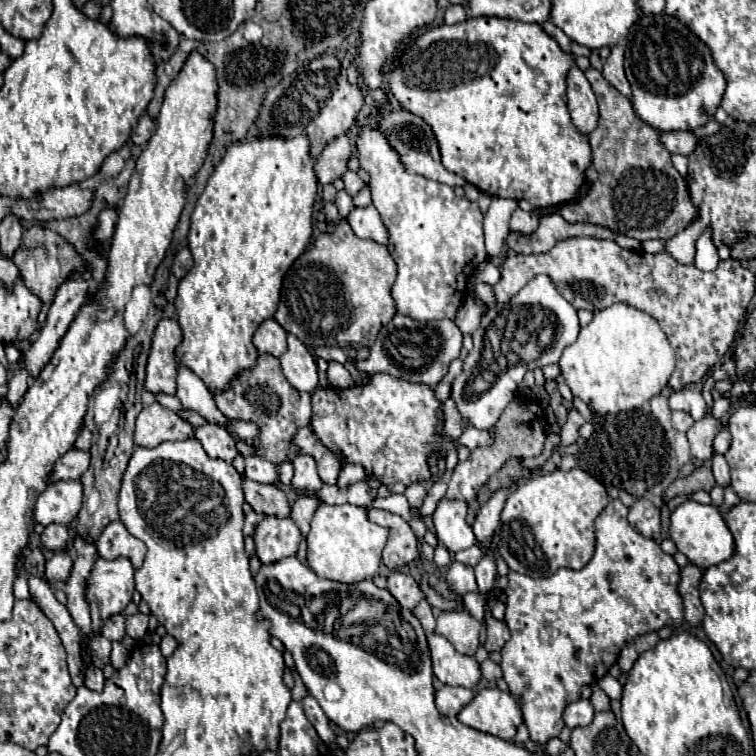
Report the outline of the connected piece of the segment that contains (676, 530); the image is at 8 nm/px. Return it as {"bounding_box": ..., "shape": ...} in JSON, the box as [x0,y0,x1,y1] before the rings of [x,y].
{"bounding_box":[670,500,734,570],"shape":[[[694,500],[682,502],[680,506],[674,508],[674,512],[670,516],[670,540],[676,544],[678,552],[682,552],[692,564],[696,564],[702,570],[724,562],[734,552],[734,538],[726,526],[726,522],[722,520],[718,508],[698,504]]]}

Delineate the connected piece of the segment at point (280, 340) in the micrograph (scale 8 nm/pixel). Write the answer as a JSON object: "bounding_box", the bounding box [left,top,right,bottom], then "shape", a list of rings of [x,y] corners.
{"bounding_box":[254,320,286,358],"shape":[[[264,320],[260,324],[260,328],[254,334],[254,346],[256,350],[262,354],[272,354],[276,358],[280,358],[286,352],[286,330],[282,330],[282,326],[278,326],[278,322]]]}

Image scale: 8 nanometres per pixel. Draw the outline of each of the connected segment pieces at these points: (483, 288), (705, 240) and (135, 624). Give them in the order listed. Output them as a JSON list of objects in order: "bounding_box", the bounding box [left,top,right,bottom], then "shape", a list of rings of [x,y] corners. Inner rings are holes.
[{"bounding_box":[474,282,496,308],"shape":[[[476,282],[476,284],[474,284],[474,292],[480,296],[480,300],[482,300],[488,308],[494,308],[494,306],[496,306],[496,298],[494,298],[492,286],[482,284],[482,282]]]},{"bounding_box":[694,232,720,270],"shape":[[[704,232],[698,242],[696,242],[696,258],[694,258],[694,266],[700,270],[716,270],[720,258],[716,252],[716,246],[710,242],[710,234]]]},{"bounding_box":[126,614,148,640],"shape":[[[134,614],[134,616],[128,616],[126,618],[126,634],[132,638],[132,640],[142,640],[148,632],[148,616],[144,614]]]}]

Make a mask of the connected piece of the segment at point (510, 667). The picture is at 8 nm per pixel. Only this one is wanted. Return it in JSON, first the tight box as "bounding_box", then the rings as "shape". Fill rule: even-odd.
{"bounding_box":[500,500,684,746],"shape":[[[610,500],[610,504],[602,510],[602,514],[600,514],[598,520],[596,520],[596,540],[598,540],[598,542],[596,542],[596,552],[594,552],[592,560],[590,560],[582,570],[560,568],[554,576],[550,576],[550,578],[540,578],[540,580],[532,580],[530,576],[514,574],[514,572],[508,574],[508,586],[506,586],[506,590],[504,590],[506,596],[508,596],[508,600],[506,600],[506,620],[504,620],[504,622],[506,622],[506,626],[510,628],[512,638],[510,638],[510,640],[506,642],[506,646],[502,648],[502,664],[500,664],[500,666],[502,666],[502,674],[504,674],[504,680],[508,682],[510,692],[512,692],[514,696],[518,696],[520,702],[522,702],[524,722],[526,722],[526,726],[528,726],[528,730],[530,730],[530,740],[532,740],[532,742],[538,742],[538,744],[542,744],[542,746],[546,746],[546,742],[548,742],[550,738],[558,736],[560,730],[564,728],[562,710],[564,710],[570,702],[576,702],[576,700],[580,698],[578,692],[580,692],[582,686],[594,684],[594,682],[598,682],[602,676],[608,674],[610,666],[616,662],[616,658],[618,658],[618,654],[620,654],[620,648],[622,648],[626,642],[630,642],[632,638],[636,638],[636,636],[640,636],[640,634],[646,634],[646,632],[652,632],[652,630],[660,630],[660,628],[666,626],[666,624],[678,626],[678,624],[684,620],[682,596],[680,596],[680,592],[678,592],[680,566],[674,562],[672,556],[664,554],[662,548],[660,548],[654,540],[646,540],[642,534],[638,534],[638,532],[628,524],[626,516],[628,516],[628,508],[626,508],[622,502],[618,502],[618,500],[616,500],[616,502]],[[538,596],[546,596],[546,602],[548,602],[550,596],[556,596],[556,598],[558,598],[558,604],[556,604],[556,606],[550,606],[550,604],[546,604],[546,606],[536,606],[536,598],[538,598]]]}

